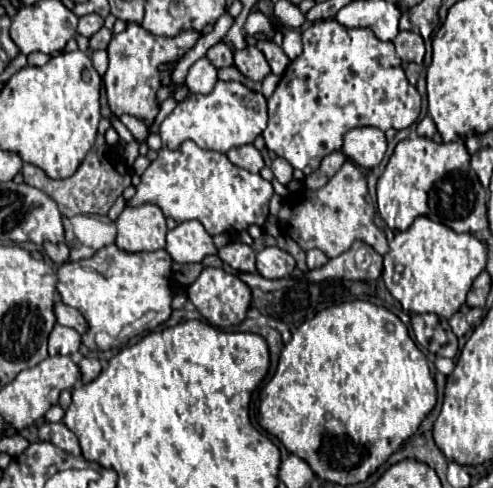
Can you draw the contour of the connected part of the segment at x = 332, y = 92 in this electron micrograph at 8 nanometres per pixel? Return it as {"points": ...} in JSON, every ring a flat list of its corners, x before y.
{"points":[[318,20,318,22,314,22,310,28,306,28,306,30,302,32,302,42,304,42,304,52,302,52,296,60,292,60,292,62,288,64,288,68,286,68,286,72,282,74,282,78,280,78,280,82,278,82,274,94,268,98,268,126,266,126,266,130,262,132,262,136,264,136,264,140,266,140,266,148,272,150,276,156,288,160,288,162,290,162,294,168,298,168,298,170,306,170,306,168,308,168,308,172,304,172,304,174,310,176,310,172,318,170,318,164,322,162,324,156,328,156,330,152,342,150,344,134,346,134,348,130,358,128,358,126,376,126,376,128,380,128,380,130,388,130,388,128,402,130,402,128,408,128,410,124,416,122,416,118,418,118,418,114,420,114,420,94,418,94,418,90,406,80,406,74,404,74,404,70,402,70,402,62,400,62,398,56,394,54,394,44,392,44,392,42,382,42,382,40,378,40,370,28,346,28,346,26,338,24,336,20]]}

